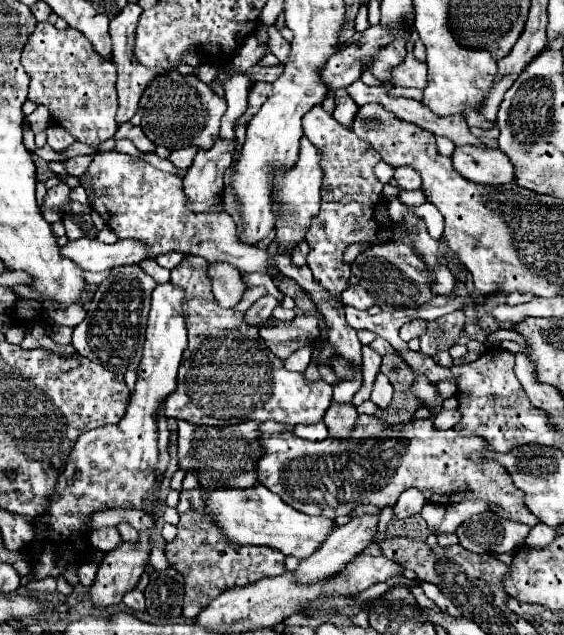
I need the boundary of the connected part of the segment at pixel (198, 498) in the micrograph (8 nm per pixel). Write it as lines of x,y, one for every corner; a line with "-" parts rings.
200,487
192,491
180,493
178,513
180,523
178,535
174,541
166,543
166,559
168,563
184,575
184,617
198,617
202,609
206,609
220,593
234,587
244,587
256,583
264,577
274,577
286,571
284,559
286,555
272,547
256,547
256,545
238,545
232,543
224,531
206,515
206,499

